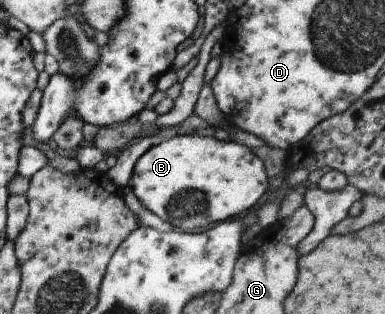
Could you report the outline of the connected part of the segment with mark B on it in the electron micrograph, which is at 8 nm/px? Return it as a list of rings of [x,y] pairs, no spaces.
[[[189,134],[151,145],[135,161],[129,186],[141,205],[182,232],[241,216],[267,189],[263,162],[244,145]]]

